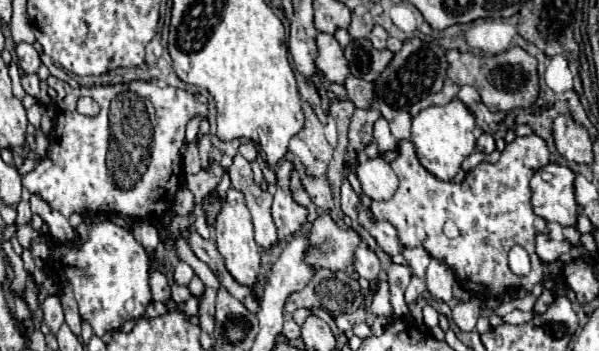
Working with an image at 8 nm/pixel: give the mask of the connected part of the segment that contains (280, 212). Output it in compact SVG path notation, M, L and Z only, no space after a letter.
M283 161L277 169L277 191L273 197L273 221L277 225L279 239L291 237L295 231L301 229L301 225L307 219L307 209L297 205L289 191L289 175L293 171L293 165L289 161Z

